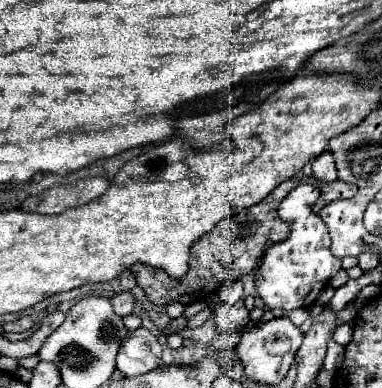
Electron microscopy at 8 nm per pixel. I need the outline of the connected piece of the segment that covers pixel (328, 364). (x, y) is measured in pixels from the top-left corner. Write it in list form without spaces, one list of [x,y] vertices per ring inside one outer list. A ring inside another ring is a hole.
[[[332,336],[328,338],[327,352],[323,364],[324,368],[330,372],[334,372],[341,367],[345,352],[345,347],[335,343],[332,338]]]

